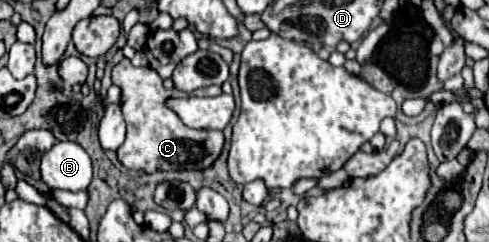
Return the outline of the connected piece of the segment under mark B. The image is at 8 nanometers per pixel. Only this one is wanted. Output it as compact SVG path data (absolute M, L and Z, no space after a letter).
M56 142L40 162L42 180L50 188L80 192L92 180L92 162L86 150L74 142Z

